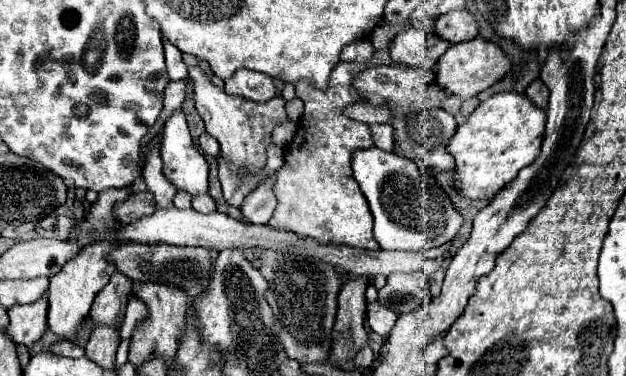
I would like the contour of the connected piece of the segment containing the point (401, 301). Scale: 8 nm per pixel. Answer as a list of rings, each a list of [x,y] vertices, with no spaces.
[[[393,273],[387,277],[383,289],[379,289],[379,303],[397,315],[409,313],[423,303],[431,301],[429,285],[423,273]]]

